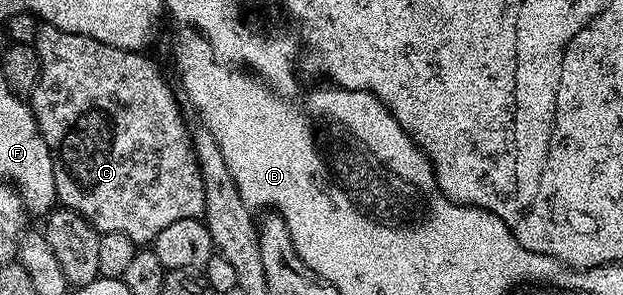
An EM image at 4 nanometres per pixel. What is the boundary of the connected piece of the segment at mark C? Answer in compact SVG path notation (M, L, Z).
M50 26L40 27L33 45L39 55L39 81L31 91L29 103L31 111L35 113L35 121L45 138L45 146L49 146L53 158L53 178L55 179L55 195L58 203L65 208L71 208L77 214L81 214L93 225L99 233L112 232L113 234L125 234L133 238L136 246L150 245L172 222L181 222L181 218L202 217L205 210L205 186L201 178L199 164L195 161L195 149L193 136L187 133L187 124L179 113L179 104L167 85L167 80L155 69L155 64L149 57L139 52L126 52L120 48L109 46L105 42L97 42L88 36L81 34L69 34L65 30L57 30Z

